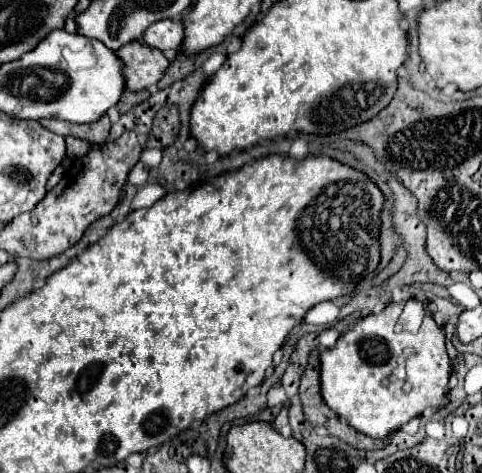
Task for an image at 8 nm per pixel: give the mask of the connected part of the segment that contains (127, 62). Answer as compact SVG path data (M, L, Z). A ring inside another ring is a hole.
M129 42L121 46L115 56L123 62L125 90L131 92L153 88L169 66L161 50L145 48L141 42Z

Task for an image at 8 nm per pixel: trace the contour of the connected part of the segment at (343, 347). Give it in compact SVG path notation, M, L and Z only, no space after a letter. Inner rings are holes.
M403 304L385 306L379 314L369 314L345 332L337 344L329 350L319 352L319 376L321 376L321 396L325 404L337 412L349 426L357 428L367 436L387 438L399 426L407 424L411 418L423 414L429 406L441 408L449 402L447 382L451 374L451 362L445 350L445 332L435 324L431 314L425 314L423 324L417 334L407 330L395 330L397 318ZM405 348L415 348L415 360L419 360L419 372L415 368L413 386L381 386L383 380L391 378L397 356Z

